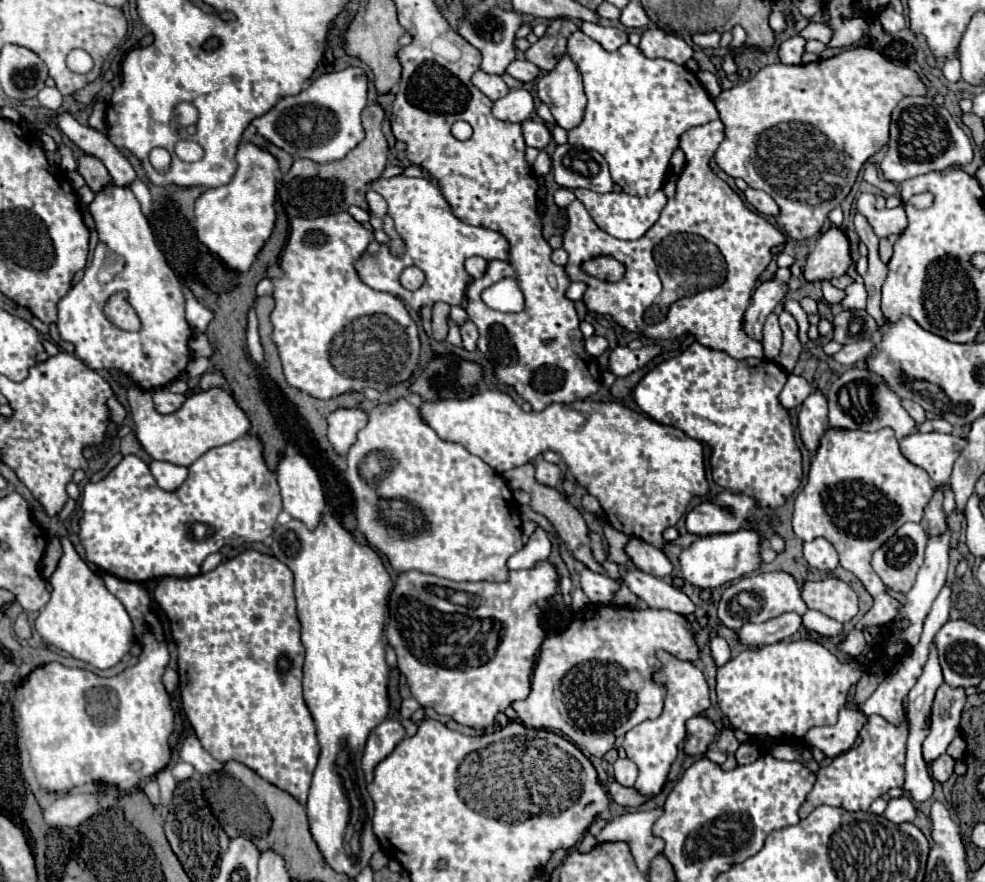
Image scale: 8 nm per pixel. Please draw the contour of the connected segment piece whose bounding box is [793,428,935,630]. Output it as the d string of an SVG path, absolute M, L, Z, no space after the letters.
M827 428L821 436L821 444L811 460L809 480L807 486L801 490L801 494L795 498L795 512L793 512L793 530L801 540L813 540L817 536L827 538L837 554L839 562L845 570L853 572L865 590L873 598L871 610L857 622L857 628L865 626L887 626L893 622L897 610L901 608L899 600L895 600L889 592L885 592L883 580L873 572L871 568L871 554L887 540L891 538L903 522L921 522L923 510L927 502L931 502L935 488L931 486L931 478L925 470L911 464L899 448L899 440L895 438L891 428L881 428L875 432L863 432L863 430L847 430L847 428Z

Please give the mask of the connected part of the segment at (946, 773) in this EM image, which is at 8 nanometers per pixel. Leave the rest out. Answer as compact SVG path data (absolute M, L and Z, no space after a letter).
M941 754L939 758L935 758L931 762L931 774L933 774L933 778L937 782L947 782L949 776L953 774L953 764L955 764L955 760L951 756L947 756L947 754Z

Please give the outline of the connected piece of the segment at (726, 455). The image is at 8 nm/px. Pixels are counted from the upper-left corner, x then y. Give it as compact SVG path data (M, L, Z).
M699 342L691 344L677 358L665 360L643 376L633 390L633 398L639 408L659 424L669 424L683 430L695 440L705 440L711 446L711 476L713 480L735 494L747 494L755 498L759 508L781 508L787 498L799 488L803 480L801 450L795 442L795 432L789 412L779 402L779 392L787 382L787 372L765 358L735 360L723 350L707 348Z

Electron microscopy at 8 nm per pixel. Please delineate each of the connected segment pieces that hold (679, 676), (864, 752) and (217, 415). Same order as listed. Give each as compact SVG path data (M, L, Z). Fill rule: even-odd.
M657 654L657 658L661 660L663 670L657 672L655 678L667 686L663 714L655 720L645 720L645 722L637 724L635 728L631 728L625 734L625 740L623 740L627 758L633 760L639 768L639 778L633 788L647 798L657 796L663 790L663 782L667 782L671 762L677 758L679 746L685 740L687 718L703 714L709 708L709 688L705 684L703 672L697 666L693 666L691 662L677 660L671 654Z
M869 716L867 724L861 732L861 744L859 748L851 748L845 754L839 754L833 758L831 764L823 766L817 772L817 782L807 796L807 802L799 810L799 818L807 818L807 814L819 806L839 806L851 812L857 810L869 810L871 802L891 788L901 788L905 782L905 752L907 752L907 724L893 726L881 716Z
M129 388L127 400L131 404L131 414L137 424L137 438L147 454L155 460L165 460L179 466L189 466L209 448L233 442L247 434L251 422L241 406L235 402L233 394L227 388L209 388L187 396L179 410L173 414L159 414L153 406L153 398L147 390Z

